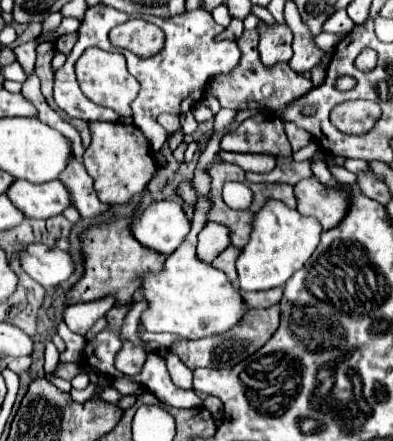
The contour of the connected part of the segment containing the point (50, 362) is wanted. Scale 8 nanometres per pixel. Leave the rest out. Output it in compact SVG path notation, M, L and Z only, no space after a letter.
M46 344L46 352L44 352L44 356L46 356L44 370L46 370L46 374L52 374L52 372L56 370L56 364L58 364L58 356L60 356L60 352L56 350L54 344Z

